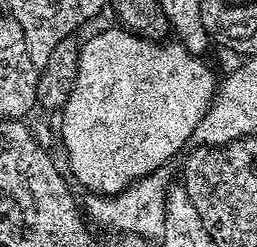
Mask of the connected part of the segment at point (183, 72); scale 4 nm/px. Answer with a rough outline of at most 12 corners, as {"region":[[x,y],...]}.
{"region":[[114,25],[61,108],[69,174],[119,195],[194,138],[214,71]]}

